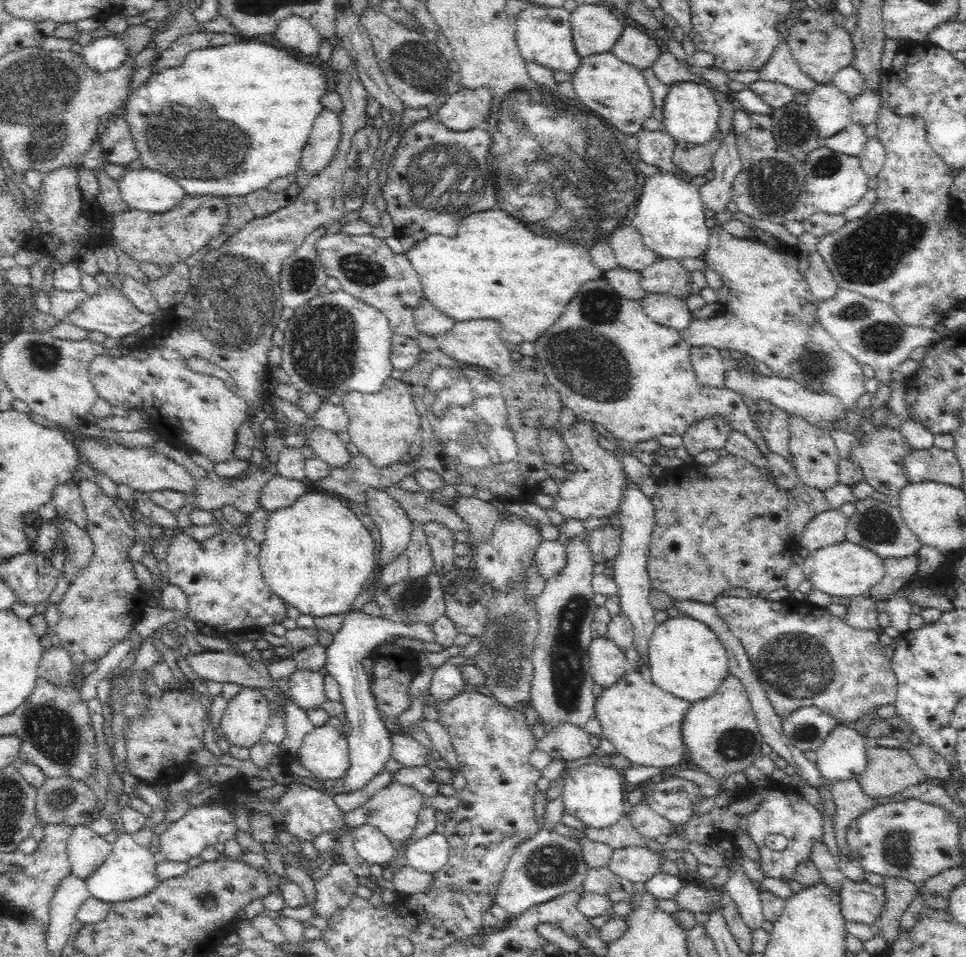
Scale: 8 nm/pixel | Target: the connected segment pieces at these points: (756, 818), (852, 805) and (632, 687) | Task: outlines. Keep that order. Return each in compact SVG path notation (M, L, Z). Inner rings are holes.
M771 788L766 800L760 803L757 811L747 818L741 818L740 830L748 832L752 840L760 847L762 862L760 868L770 878L780 878L785 882L793 880L796 867L803 862L810 861L812 850L816 844L824 844L824 821L822 811L809 803L796 789ZM780 834L786 837L788 845L782 851L770 850L765 844L769 835Z
M846 779L844 781L836 781L832 784L831 792L836 805L835 815L835 838L836 844L841 855L850 857L846 843L846 828L848 824L858 818L862 812L874 808L875 804L869 796L864 794L862 787L856 779Z
M628 670L612 686L602 688L595 700L594 718L600 723L602 738L614 745L616 754L624 756L632 765L668 771L686 760L681 725L690 706L691 703L664 692L640 672Z

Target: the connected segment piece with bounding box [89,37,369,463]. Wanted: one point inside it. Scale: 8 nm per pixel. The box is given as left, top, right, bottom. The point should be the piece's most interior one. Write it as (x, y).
(228, 316)

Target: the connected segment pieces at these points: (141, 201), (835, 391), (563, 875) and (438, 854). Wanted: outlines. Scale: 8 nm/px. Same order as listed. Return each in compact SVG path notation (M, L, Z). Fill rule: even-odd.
M128 166L125 168L124 174L114 181L119 189L122 202L125 202L130 209L163 213L178 204L185 194L184 189L174 180L163 175L161 172L144 166L141 168L131 168Z
M710 226L709 246L703 255L704 262L719 276L724 277L730 289L730 300L725 304L726 313L707 319L691 319L690 324L679 331L680 336L691 346L712 346L717 349L740 351L772 369L773 375L792 380L808 391L828 393L840 399L845 410L854 412L858 399L866 394L867 377L860 362L840 348L838 341L833 339L818 322L816 306L818 302L808 289L805 278L798 273L797 260L788 247L779 245L780 249L772 249L755 238L734 238L724 228Z
M541 828L534 838L520 844L507 862L495 894L495 902L505 908L512 918L517 917L538 903L548 902L565 892L582 887L588 869L577 840Z
M438 828L432 834L407 845L406 864L420 872L432 874L438 872L449 858L447 839Z

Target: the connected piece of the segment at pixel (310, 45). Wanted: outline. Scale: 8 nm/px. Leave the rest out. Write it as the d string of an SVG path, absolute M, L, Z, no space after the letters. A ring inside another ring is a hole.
M293 15L284 18L273 34L290 51L298 55L316 56L322 40L321 34L304 18Z

